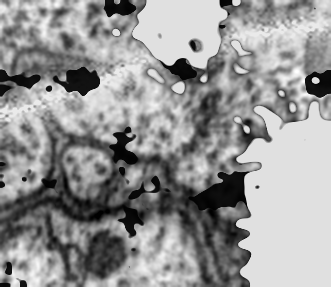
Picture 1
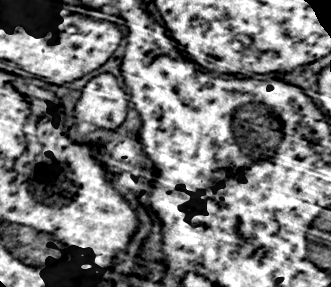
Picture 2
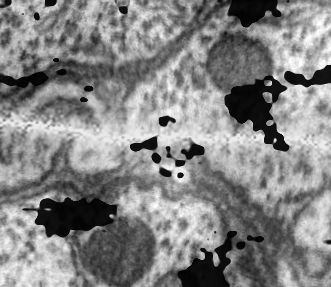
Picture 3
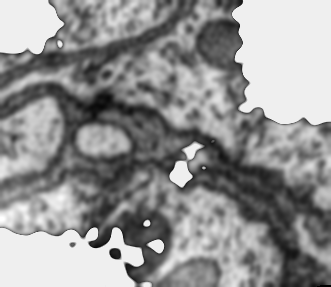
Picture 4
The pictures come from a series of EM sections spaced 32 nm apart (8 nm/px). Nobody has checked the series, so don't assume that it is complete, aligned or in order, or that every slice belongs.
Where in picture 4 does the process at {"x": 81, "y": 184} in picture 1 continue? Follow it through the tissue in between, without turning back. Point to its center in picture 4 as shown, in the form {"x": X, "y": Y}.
{"x": 99, "y": 142}

